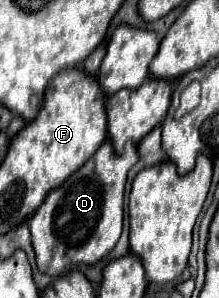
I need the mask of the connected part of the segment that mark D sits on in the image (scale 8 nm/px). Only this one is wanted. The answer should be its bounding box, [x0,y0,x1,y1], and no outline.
[30,142,136,276]

